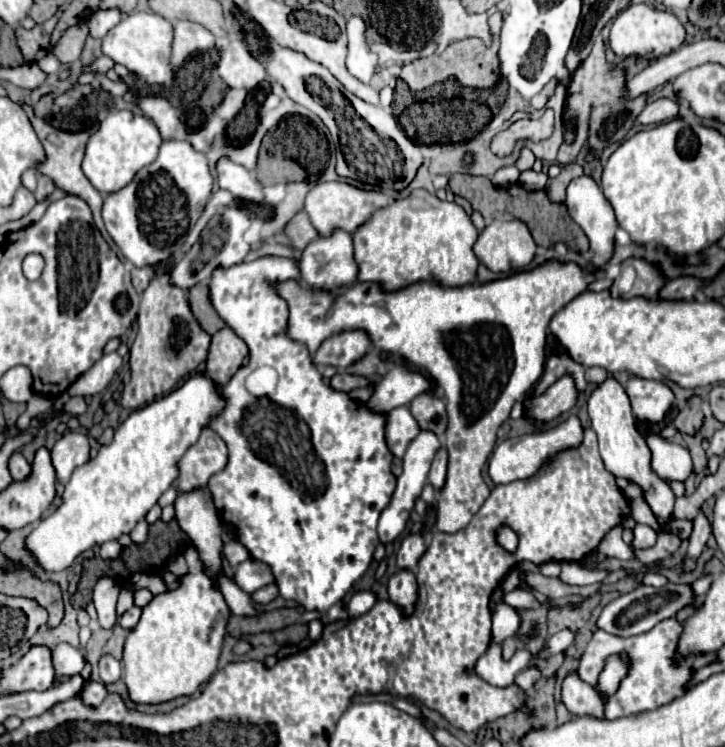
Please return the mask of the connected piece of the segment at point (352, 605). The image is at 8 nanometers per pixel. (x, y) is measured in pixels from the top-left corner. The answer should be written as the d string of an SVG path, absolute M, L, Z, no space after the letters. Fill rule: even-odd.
M358 591L350 597L348 605L346 605L346 611L350 617L362 617L366 615L374 605L376 605L376 593L372 591Z

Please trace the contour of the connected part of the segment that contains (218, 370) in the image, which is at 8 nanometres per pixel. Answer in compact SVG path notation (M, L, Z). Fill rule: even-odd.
M224 327L212 335L206 359L206 373L220 387L224 387L230 381L230 377L240 369L246 355L248 355L246 343L230 327Z

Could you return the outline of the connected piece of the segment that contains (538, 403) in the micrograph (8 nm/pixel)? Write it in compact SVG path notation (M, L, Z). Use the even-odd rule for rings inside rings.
M566 375L558 379L542 397L538 399L526 397L524 407L532 407L530 415L540 421L554 421L570 407L574 407L576 399L578 399L578 391L574 387L574 381Z

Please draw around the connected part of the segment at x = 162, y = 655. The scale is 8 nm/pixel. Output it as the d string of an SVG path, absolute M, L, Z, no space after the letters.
M186 573L176 581L176 585L160 595L154 595L154 599L142 607L142 617L130 631L124 645L122 677L128 685L130 699L134 703L160 703L180 695L192 695L218 667L230 615L230 607L226 605L216 581L206 573Z

